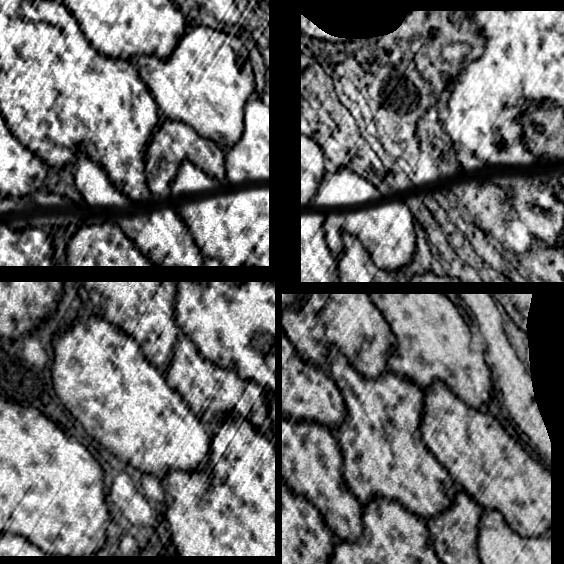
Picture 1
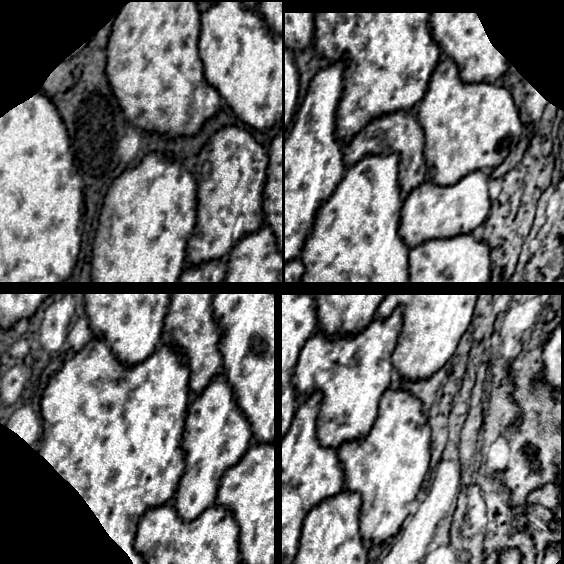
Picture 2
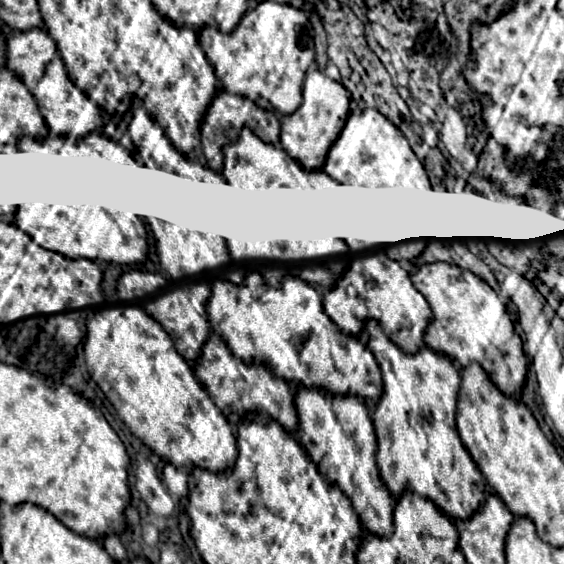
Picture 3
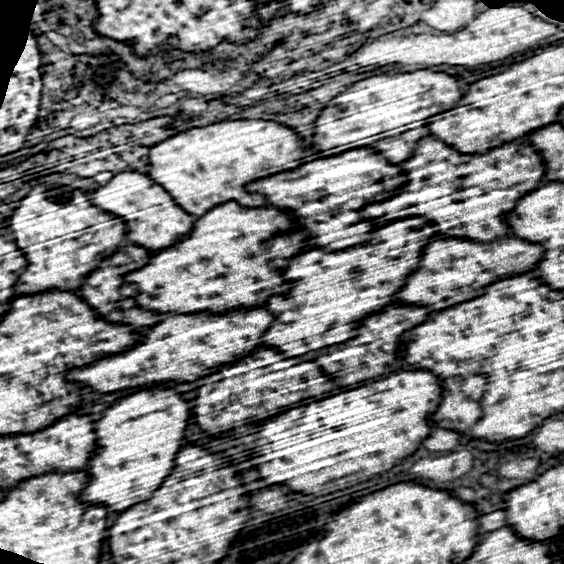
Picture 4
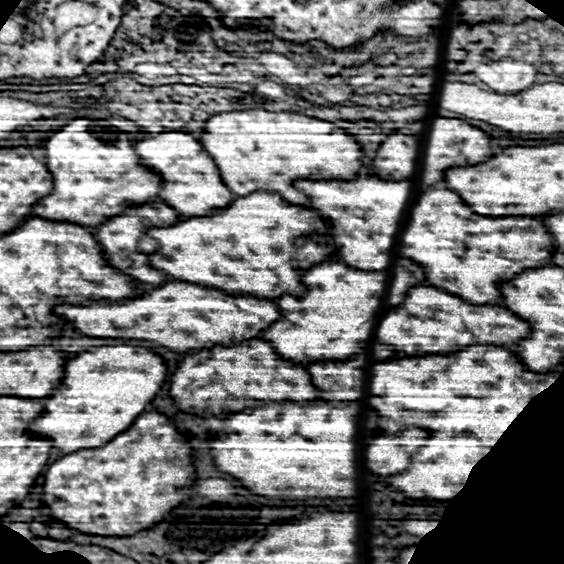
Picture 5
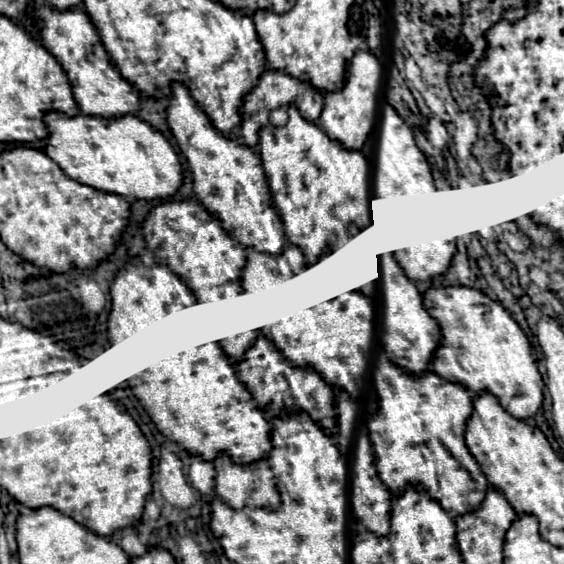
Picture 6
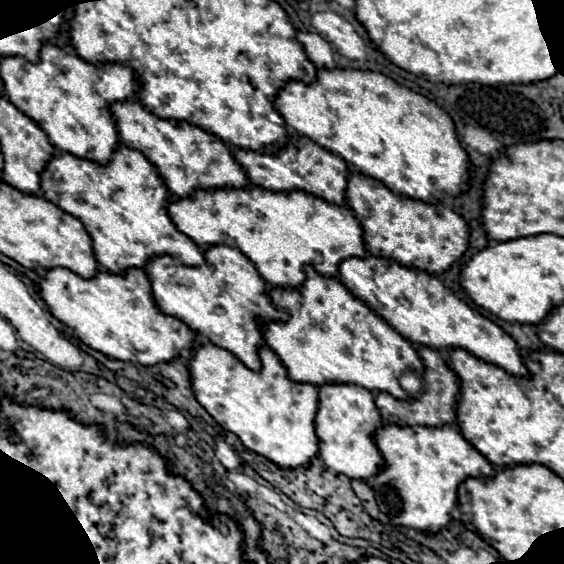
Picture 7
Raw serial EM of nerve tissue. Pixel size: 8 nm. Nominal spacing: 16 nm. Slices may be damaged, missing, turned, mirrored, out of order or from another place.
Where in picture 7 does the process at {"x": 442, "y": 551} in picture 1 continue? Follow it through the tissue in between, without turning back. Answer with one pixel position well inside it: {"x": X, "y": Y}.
{"x": 25, "y": 148}

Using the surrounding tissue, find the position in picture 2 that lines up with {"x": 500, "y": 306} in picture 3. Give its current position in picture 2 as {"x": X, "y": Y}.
{"x": 420, "y": 478}

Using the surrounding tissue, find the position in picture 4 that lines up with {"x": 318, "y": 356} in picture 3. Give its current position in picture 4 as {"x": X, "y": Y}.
{"x": 381, "y": 270}

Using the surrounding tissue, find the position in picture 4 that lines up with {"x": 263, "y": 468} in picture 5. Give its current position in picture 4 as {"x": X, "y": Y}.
{"x": 303, "y": 469}

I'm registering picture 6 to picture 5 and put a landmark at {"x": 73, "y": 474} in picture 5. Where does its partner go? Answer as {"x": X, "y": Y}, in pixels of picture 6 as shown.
{"x": 31, "y": 170}

